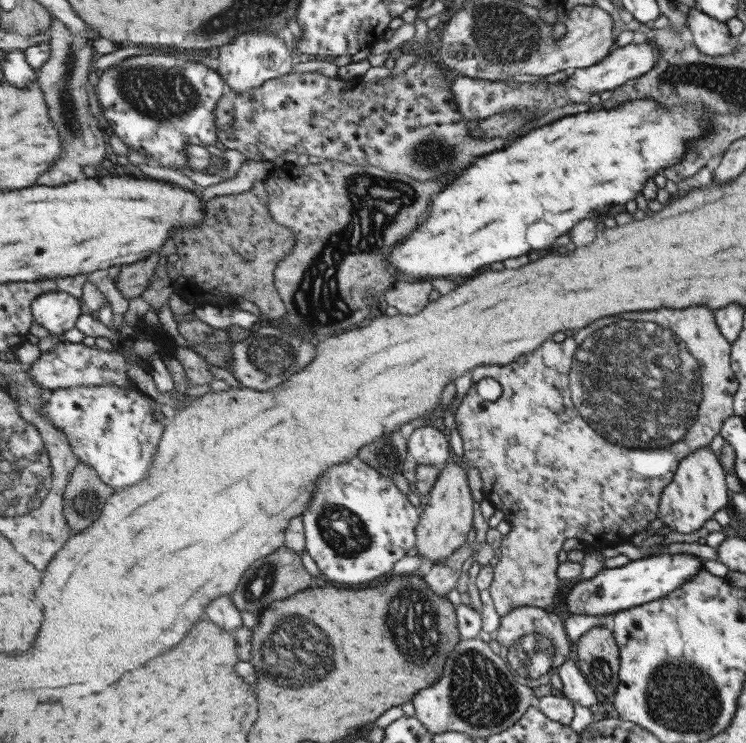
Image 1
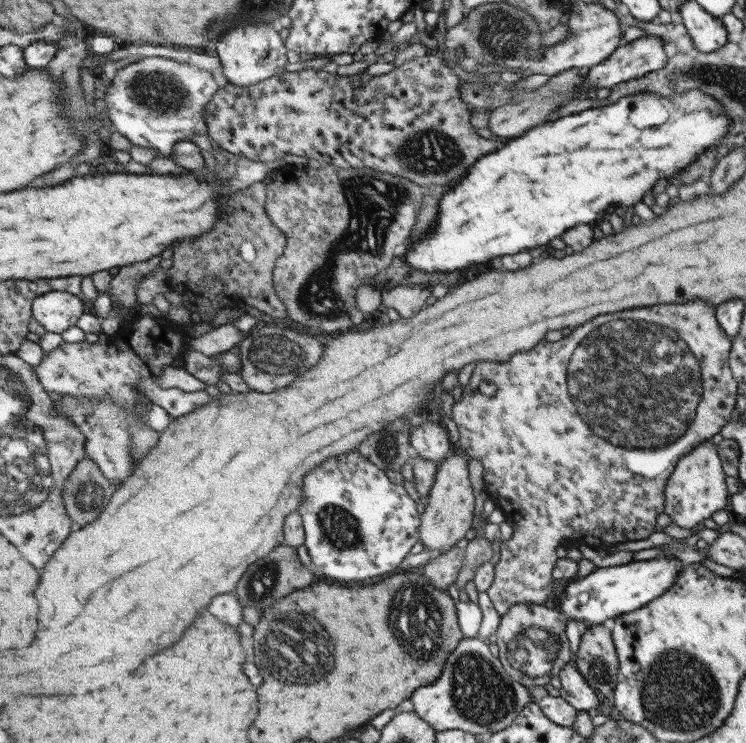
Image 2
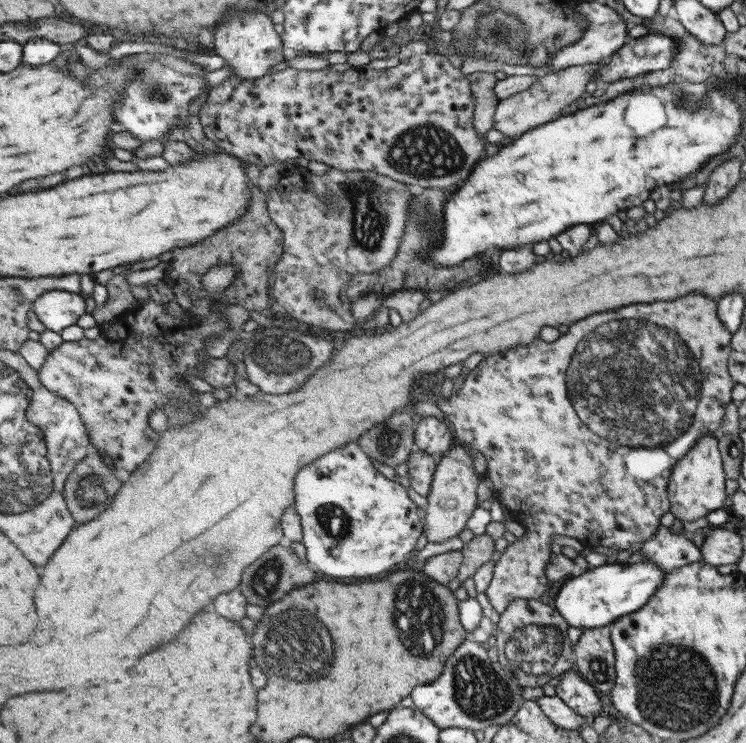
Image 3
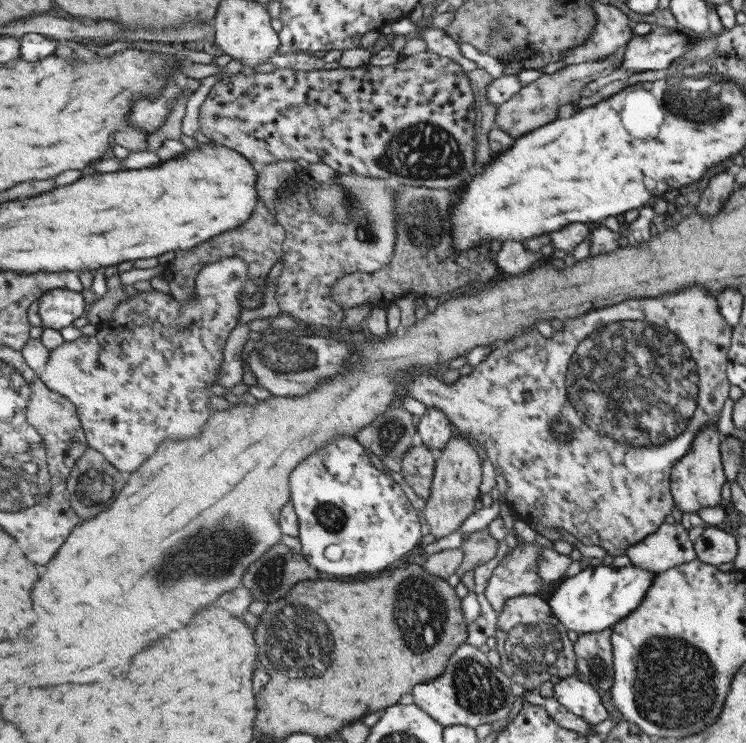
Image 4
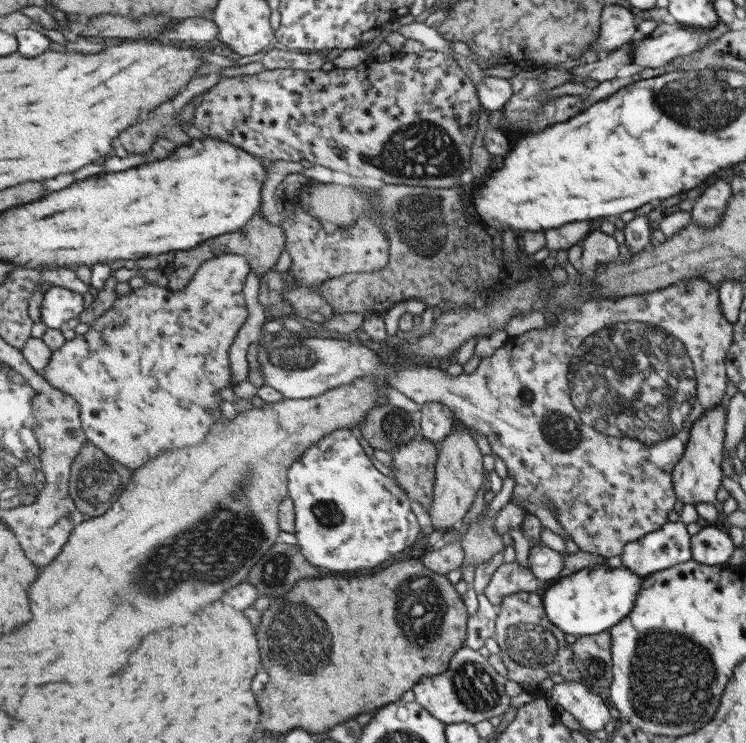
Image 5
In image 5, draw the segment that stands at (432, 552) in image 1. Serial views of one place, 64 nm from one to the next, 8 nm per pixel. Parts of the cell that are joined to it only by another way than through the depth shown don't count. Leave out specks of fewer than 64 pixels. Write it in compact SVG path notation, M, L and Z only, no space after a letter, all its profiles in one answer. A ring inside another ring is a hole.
M457 426L457 430L449 434L441 442L441 448L437 450L433 498L431 498L431 506L427 508L427 516L431 520L433 532L445 534L447 528L451 528L457 520L463 518L483 480L485 476L481 476L481 452L477 450L475 440L469 436L467 428Z

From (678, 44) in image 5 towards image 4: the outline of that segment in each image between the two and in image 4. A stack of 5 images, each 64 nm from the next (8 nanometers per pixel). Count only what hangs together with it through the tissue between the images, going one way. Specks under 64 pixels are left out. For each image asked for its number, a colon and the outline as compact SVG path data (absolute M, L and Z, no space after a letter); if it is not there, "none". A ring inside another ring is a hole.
4: M653 28L645 36L633 36L619 52L621 62L615 70L629 70L629 74L641 74L651 70L665 70L673 60L681 58L689 50L687 36L683 32L669 32L667 28Z

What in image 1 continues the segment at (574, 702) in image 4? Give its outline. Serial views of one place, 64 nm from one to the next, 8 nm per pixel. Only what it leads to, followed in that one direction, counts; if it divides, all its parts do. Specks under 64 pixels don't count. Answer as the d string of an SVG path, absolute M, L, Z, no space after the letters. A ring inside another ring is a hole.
M571 654L559 668L557 668L557 676L561 680L561 692L565 692L565 696L585 708L591 708L595 704L599 704L595 698L595 690L587 684L587 678L583 678L583 674L579 672L579 666L575 664L575 654Z

